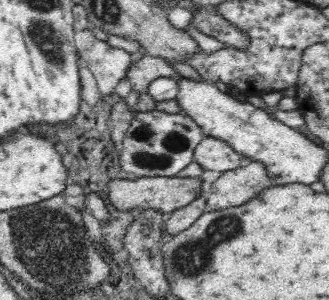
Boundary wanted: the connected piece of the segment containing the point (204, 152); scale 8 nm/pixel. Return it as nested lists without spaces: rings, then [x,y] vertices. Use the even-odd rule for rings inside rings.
[[[205,135],[193,152],[194,162],[205,171],[231,171],[241,167],[242,155],[235,153],[226,141]]]

